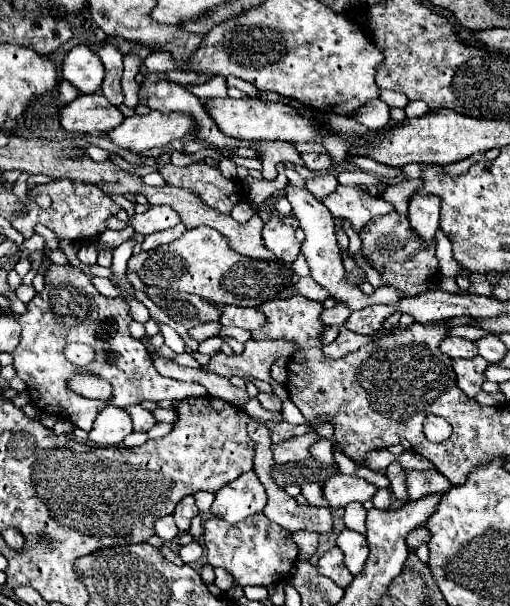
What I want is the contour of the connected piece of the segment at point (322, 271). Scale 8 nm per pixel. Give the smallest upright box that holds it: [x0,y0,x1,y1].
[285,186,405,310]

